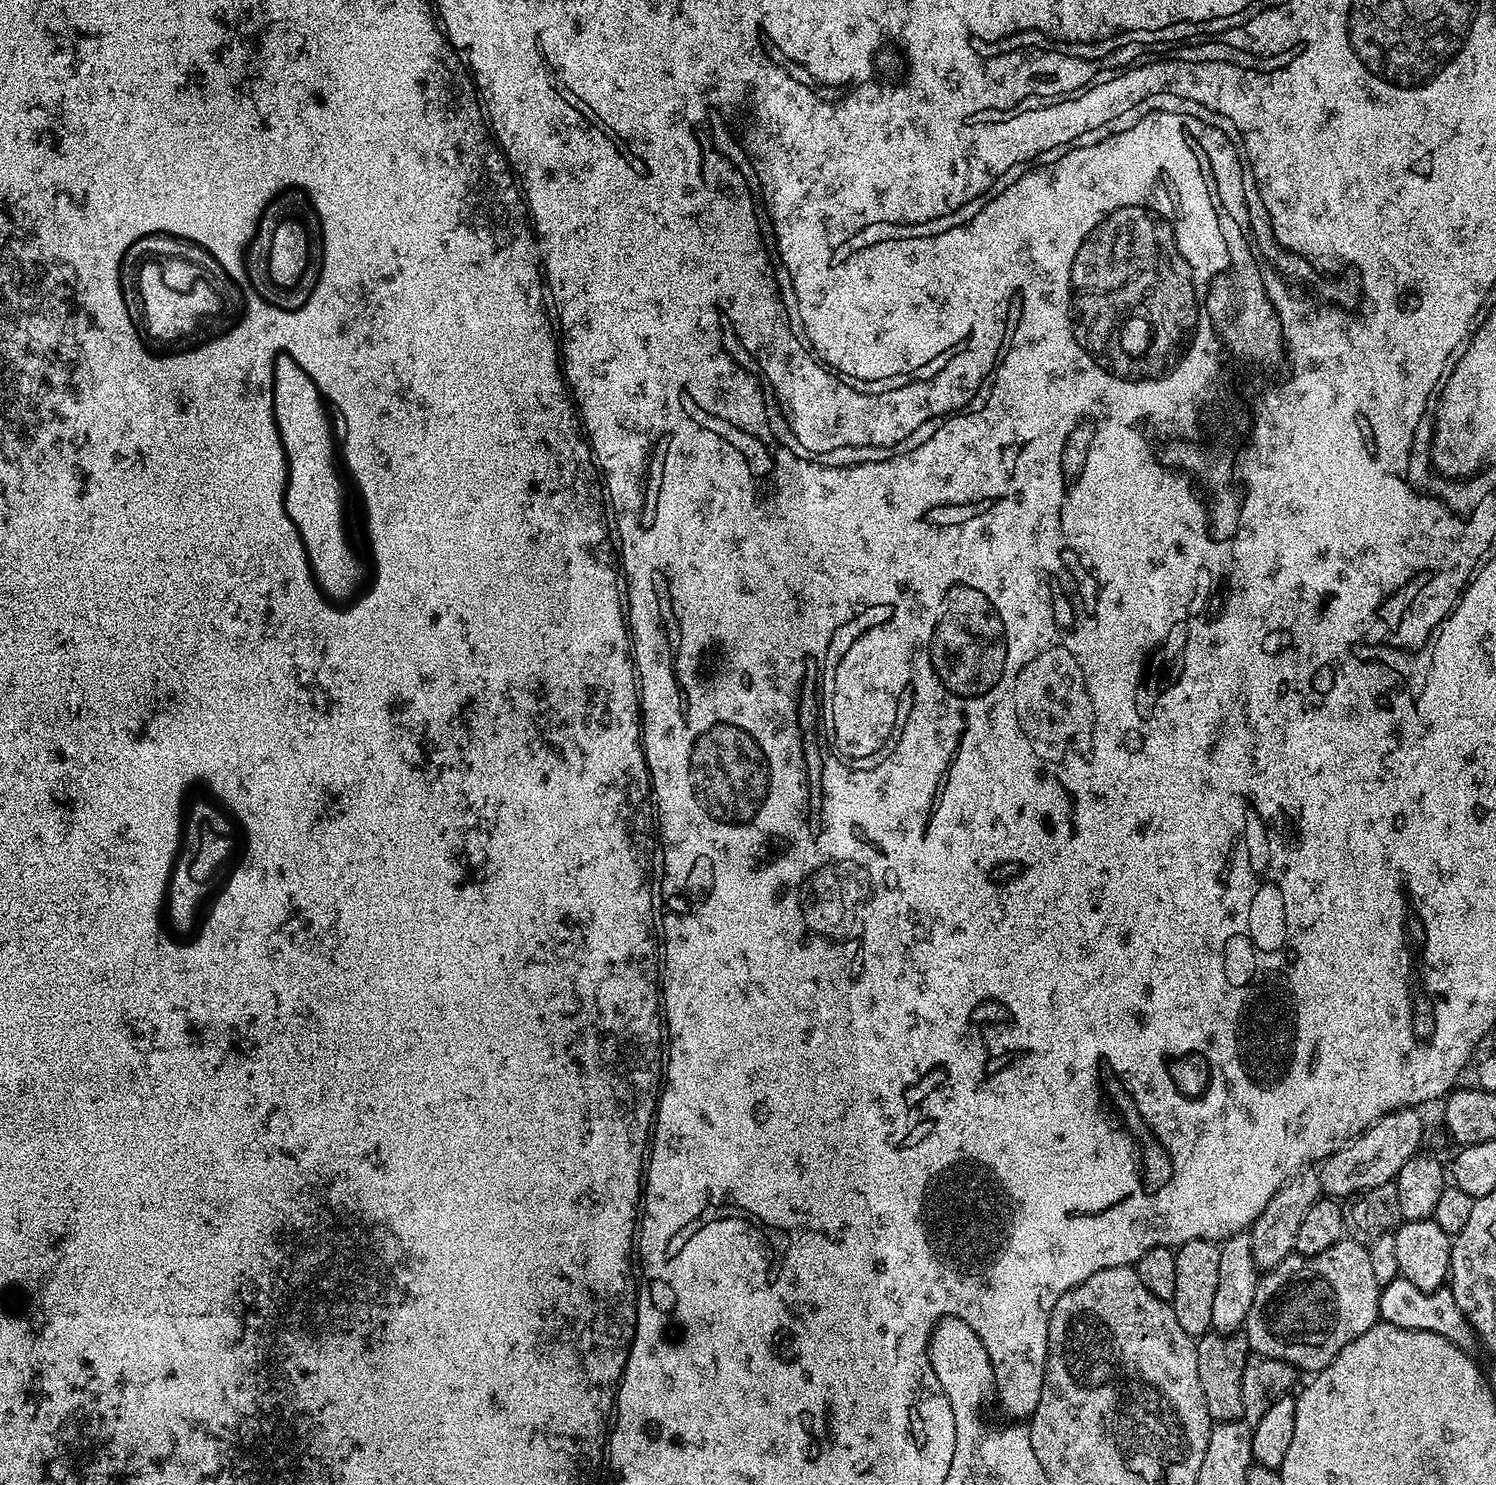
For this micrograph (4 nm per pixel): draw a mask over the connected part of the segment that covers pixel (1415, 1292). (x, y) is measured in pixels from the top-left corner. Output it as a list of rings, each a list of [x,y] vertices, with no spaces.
[[[1397,1278],[1394,1282],[1383,1285],[1380,1290],[1380,1320],[1399,1328],[1442,1334],[1442,1338],[1454,1342],[1465,1350],[1472,1350],[1472,1347],[1477,1347],[1478,1344],[1476,1331],[1472,1329],[1470,1322],[1462,1314],[1458,1302],[1454,1302],[1454,1294],[1448,1286],[1427,1292],[1418,1290],[1414,1282],[1403,1278]]]

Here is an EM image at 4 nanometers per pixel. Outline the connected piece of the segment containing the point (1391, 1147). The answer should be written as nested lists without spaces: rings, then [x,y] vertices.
[[[1412,1106],[1388,1112],[1345,1148],[1339,1148],[1319,1165],[1321,1189],[1332,1198],[1352,1198],[1359,1193],[1369,1192],[1374,1186],[1393,1183],[1408,1159],[1421,1151],[1424,1120],[1416,1112],[1419,1111]]]

